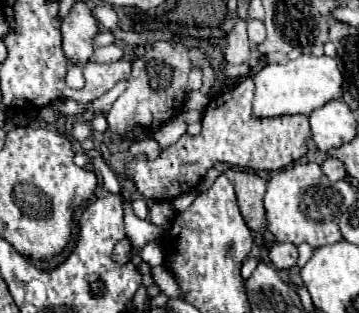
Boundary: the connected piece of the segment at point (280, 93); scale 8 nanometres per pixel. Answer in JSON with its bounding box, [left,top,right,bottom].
[253,56,343,118]

